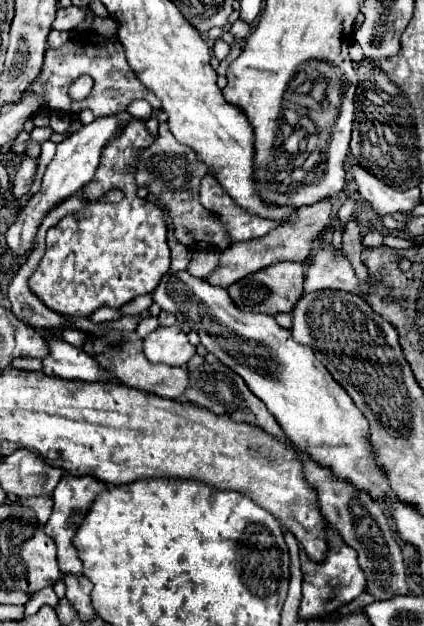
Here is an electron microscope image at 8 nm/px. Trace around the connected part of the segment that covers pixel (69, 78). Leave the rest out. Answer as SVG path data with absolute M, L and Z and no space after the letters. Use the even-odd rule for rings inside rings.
M94 30L80 32L76 38L68 40L60 48L48 48L44 68L42 68L40 76L32 82L32 86L24 92L24 96L28 96L28 94L36 94L44 100L40 110L56 112L56 114L68 114L68 116L80 114L84 108L92 110L92 114L96 118L118 114L118 112L124 112L128 108L128 104L138 100L138 98L148 100L156 112L160 110L160 100L148 88L144 88L142 82L132 72L126 56L124 56L124 48L122 48L120 40L100 36ZM90 48L100 48L100 50L90 50ZM82 74L90 74L94 78L94 90L84 102L72 102L68 98L68 88Z

